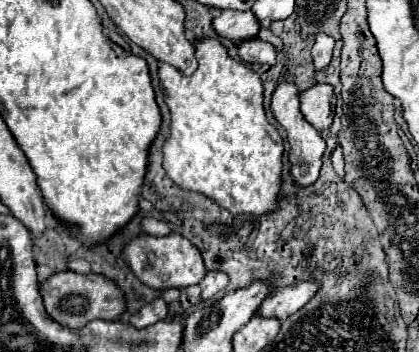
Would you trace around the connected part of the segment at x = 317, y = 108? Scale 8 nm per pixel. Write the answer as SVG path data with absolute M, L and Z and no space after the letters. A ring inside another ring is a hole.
M313 85L301 95L301 113L303 117L317 129L323 131L333 123L331 103L333 103L333 87L331 85Z

